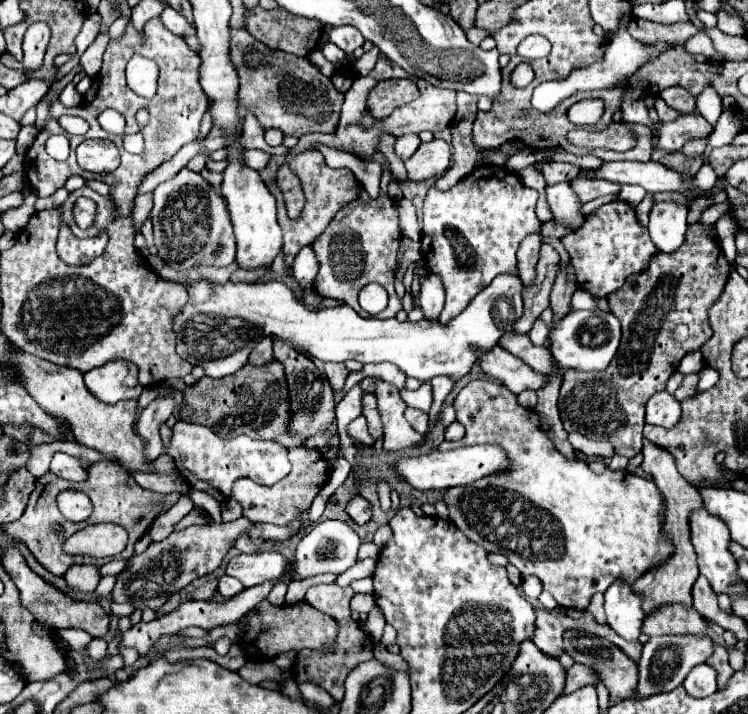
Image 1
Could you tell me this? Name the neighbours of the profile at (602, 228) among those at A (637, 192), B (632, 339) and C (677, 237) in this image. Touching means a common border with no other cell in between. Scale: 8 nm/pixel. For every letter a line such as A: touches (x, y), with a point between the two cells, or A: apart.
A: touches (627, 203)
B: touches (633, 274)
C: touches (651, 239)

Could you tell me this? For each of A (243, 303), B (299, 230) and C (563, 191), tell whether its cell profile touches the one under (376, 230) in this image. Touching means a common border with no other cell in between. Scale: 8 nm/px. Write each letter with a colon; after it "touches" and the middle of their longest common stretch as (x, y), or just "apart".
A: touches (354, 310)
B: touches (335, 215)
C: apart

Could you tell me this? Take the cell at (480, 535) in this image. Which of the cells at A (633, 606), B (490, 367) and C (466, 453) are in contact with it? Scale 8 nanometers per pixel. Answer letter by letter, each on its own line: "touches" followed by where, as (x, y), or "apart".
A: touches (616, 581)
B: touches (502, 384)
C: touches (490, 474)

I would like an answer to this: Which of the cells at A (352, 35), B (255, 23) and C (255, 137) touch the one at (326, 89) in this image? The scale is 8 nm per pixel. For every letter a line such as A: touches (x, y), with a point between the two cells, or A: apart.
A: apart
B: touches (257, 39)
C: touches (256, 117)

